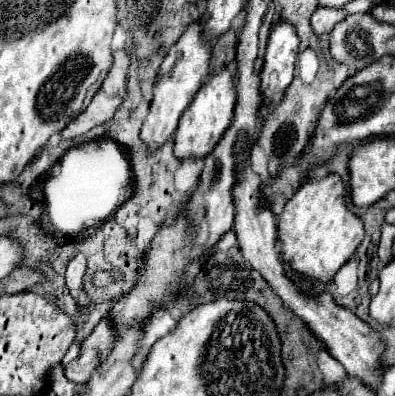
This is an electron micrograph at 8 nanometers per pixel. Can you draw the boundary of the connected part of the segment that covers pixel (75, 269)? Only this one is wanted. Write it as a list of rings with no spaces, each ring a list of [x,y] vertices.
[[[76,254],[68,268],[66,268],[66,284],[72,292],[72,296],[78,300],[78,306],[84,308],[88,304],[88,296],[86,292],[82,290],[82,276],[84,276],[84,270],[86,270],[86,258],[82,254]]]

